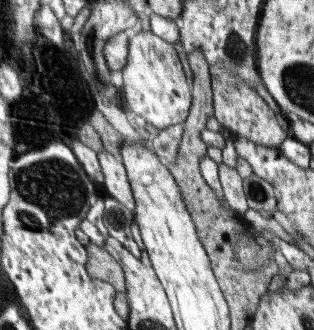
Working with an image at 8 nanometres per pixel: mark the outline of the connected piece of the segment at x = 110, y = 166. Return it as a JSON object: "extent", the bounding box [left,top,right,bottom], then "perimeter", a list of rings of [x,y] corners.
{"extent":[97,150,135,212],"perimeter":[[[106,150],[97,153],[97,157],[103,172],[102,186],[104,187],[105,195],[115,198],[133,212],[135,200],[123,162]]]}

